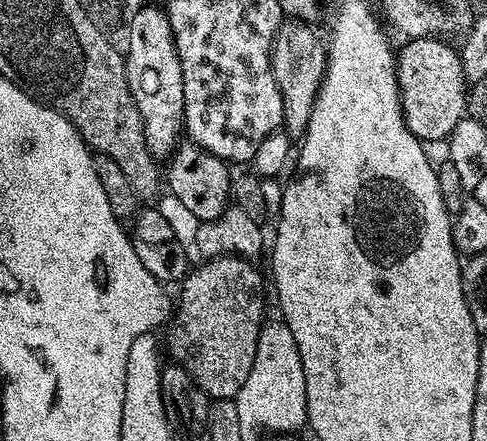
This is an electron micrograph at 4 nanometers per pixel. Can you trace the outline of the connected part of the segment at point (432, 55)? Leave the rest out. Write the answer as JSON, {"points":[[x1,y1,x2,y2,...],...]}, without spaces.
{"points":[[440,37,411,38,404,44,405,47,396,51,397,59,397,90,401,93,401,111,405,117,407,128,422,143,437,142,448,139,452,134,455,124,459,124,461,118,467,114,467,83,461,55,456,49,453,50,445,42,440,42]]}

